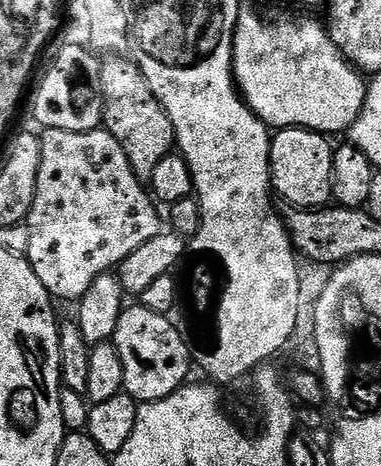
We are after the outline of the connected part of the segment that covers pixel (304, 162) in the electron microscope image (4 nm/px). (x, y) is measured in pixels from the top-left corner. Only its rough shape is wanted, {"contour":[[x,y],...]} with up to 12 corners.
{"contour":[[275,131],[270,176],[294,208],[334,195],[331,137]]}

